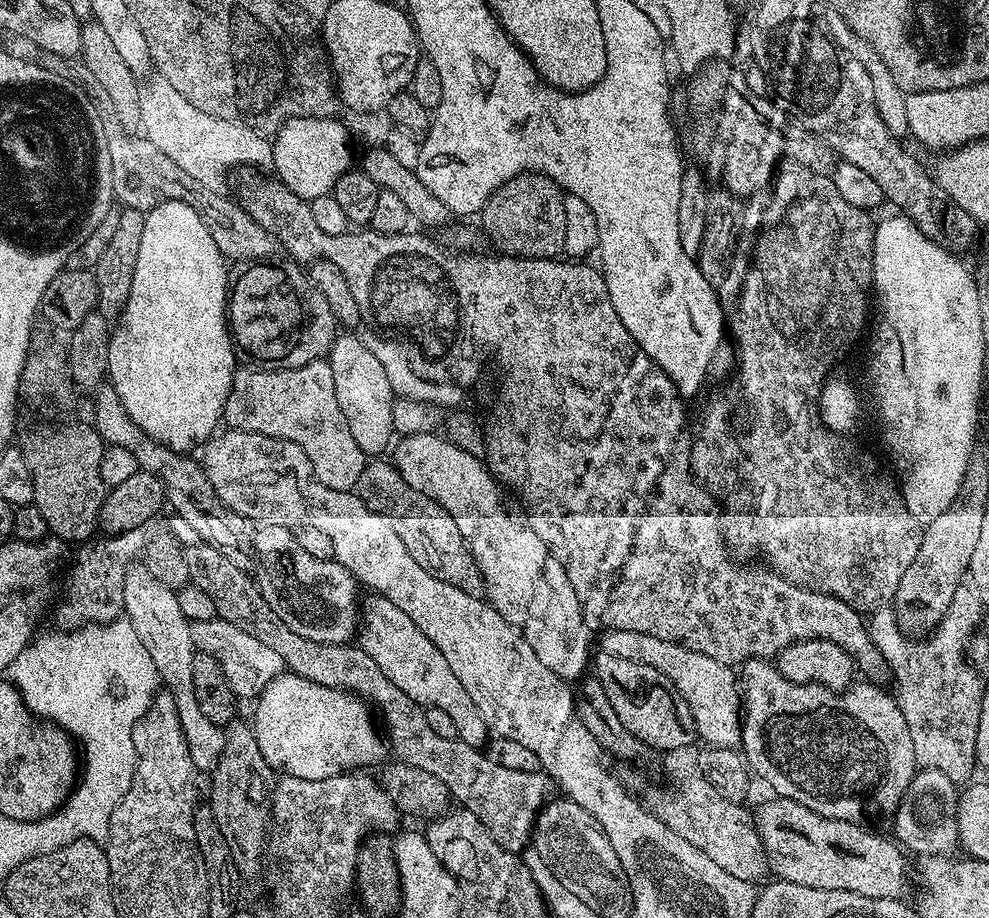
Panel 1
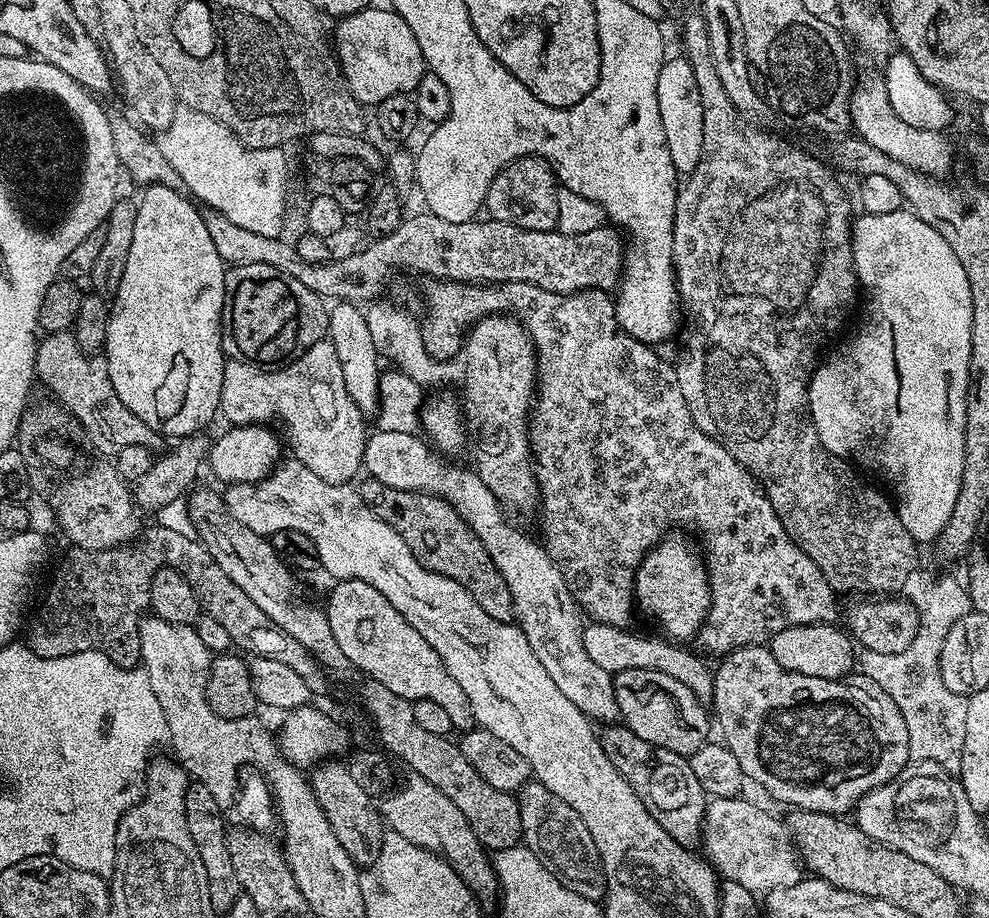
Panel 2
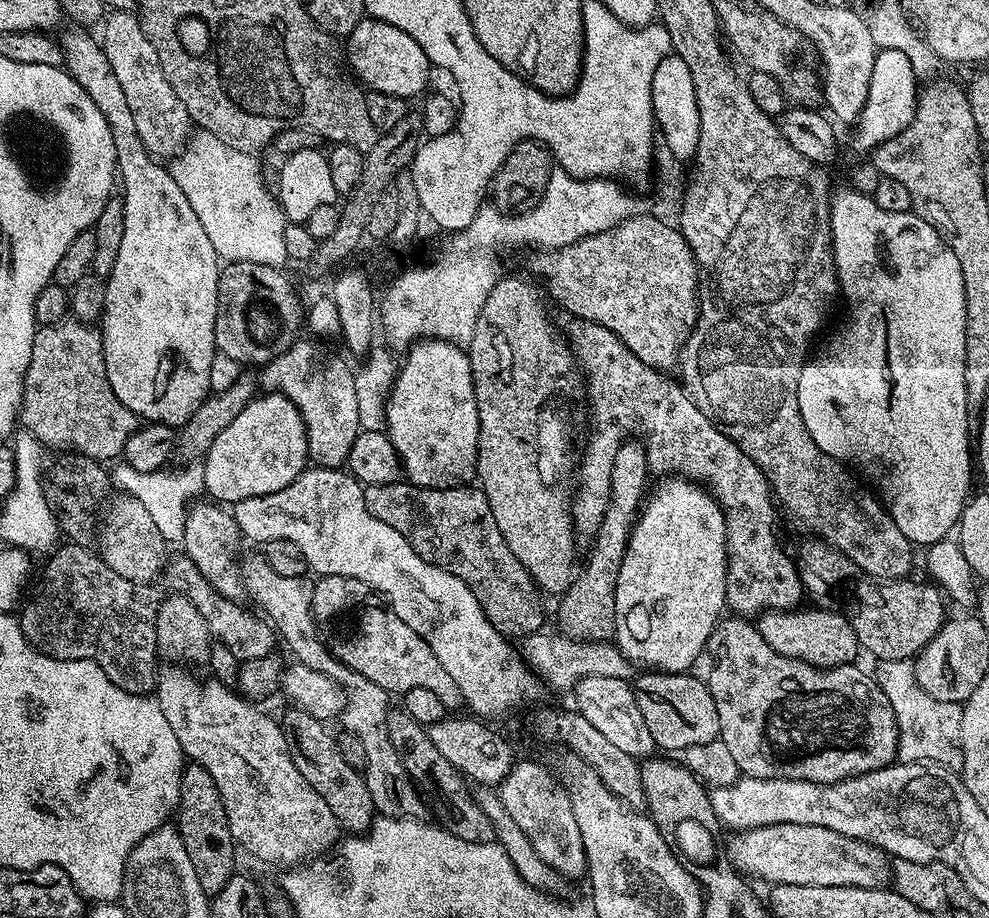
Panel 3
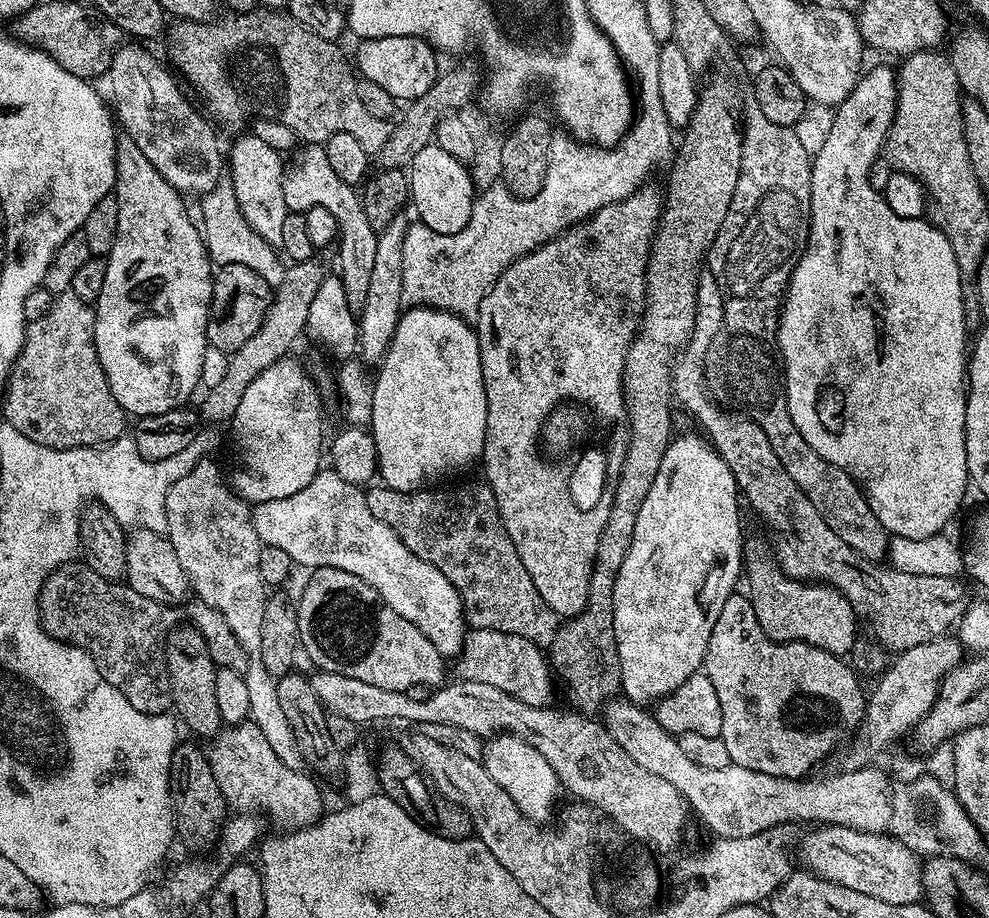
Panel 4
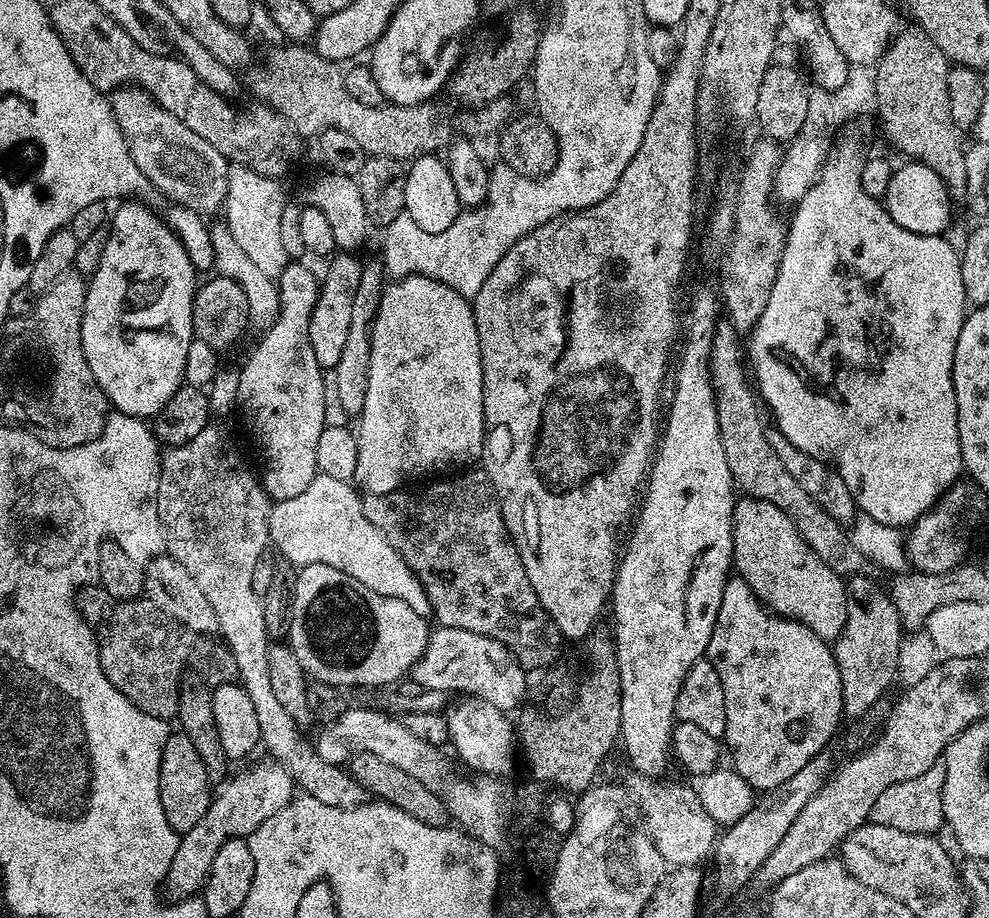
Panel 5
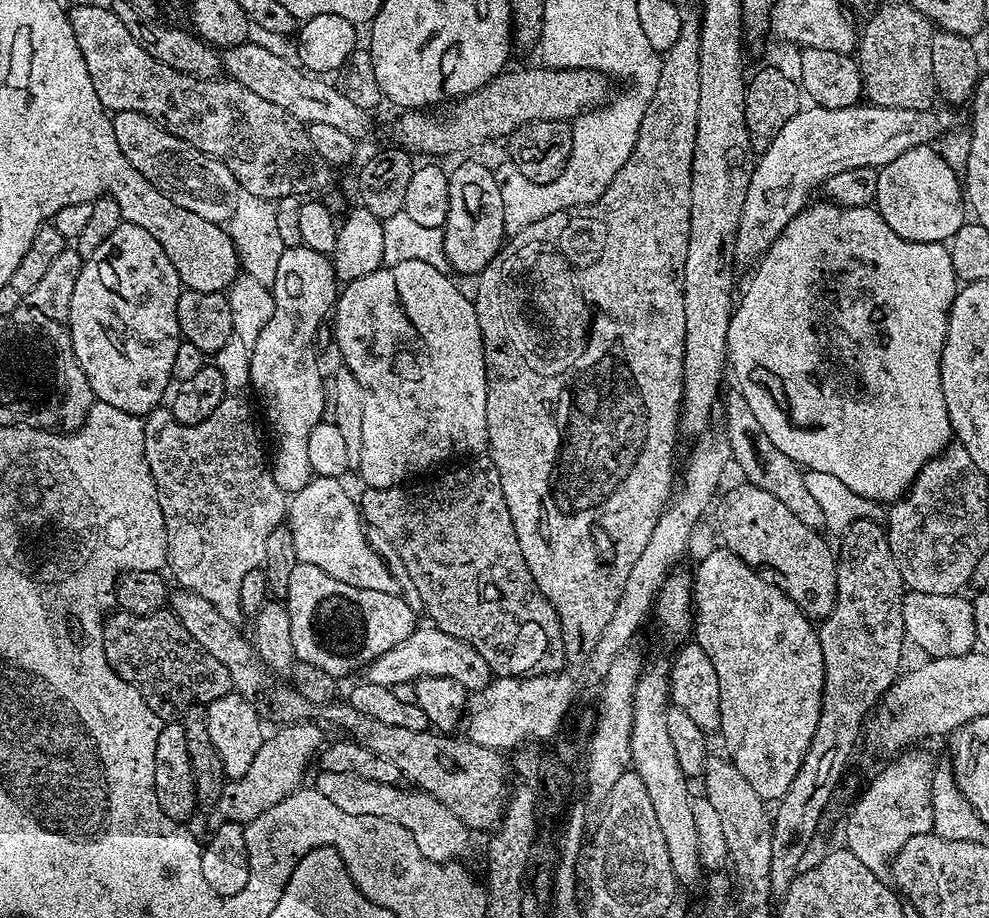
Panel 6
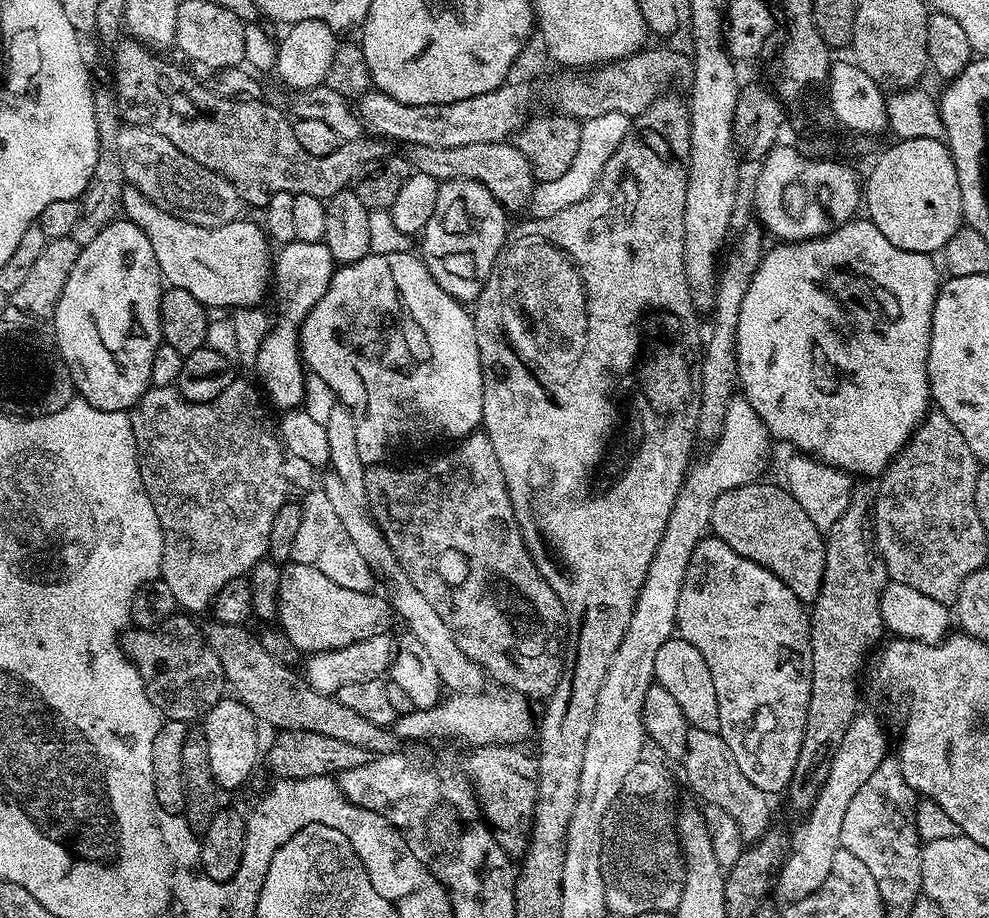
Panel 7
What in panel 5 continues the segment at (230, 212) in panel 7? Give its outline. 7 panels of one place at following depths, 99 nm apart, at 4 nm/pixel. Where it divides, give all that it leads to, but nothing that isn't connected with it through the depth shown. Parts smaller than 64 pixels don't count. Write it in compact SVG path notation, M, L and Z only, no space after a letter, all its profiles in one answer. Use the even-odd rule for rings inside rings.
M139 86L116 89L111 93L110 103L128 144L130 158L134 158L134 166L146 174L161 197L169 196L167 199L171 203L186 206L205 218L211 217L211 212L219 213L223 209L230 161L218 154L206 138L194 134L186 122L178 122L170 110L163 108Z

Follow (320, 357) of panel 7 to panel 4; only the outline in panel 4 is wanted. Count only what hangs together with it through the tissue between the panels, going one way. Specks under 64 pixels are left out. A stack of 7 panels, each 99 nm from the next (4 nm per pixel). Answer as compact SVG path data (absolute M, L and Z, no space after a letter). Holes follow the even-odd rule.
M412 306L401 311L400 321L396 323L396 329L392 340L388 343L388 349L384 352L384 359L379 361L380 373L374 376L372 387L372 421L370 431L372 441L376 447L376 470L383 487L402 490L403 492L418 492L435 485L443 476L451 472L460 472L468 468L472 463L479 461L484 455L484 443L486 442L486 390L482 382L482 362L480 361L480 347L476 337L475 327L465 317L456 316L452 312L443 312L440 308L426 308Z

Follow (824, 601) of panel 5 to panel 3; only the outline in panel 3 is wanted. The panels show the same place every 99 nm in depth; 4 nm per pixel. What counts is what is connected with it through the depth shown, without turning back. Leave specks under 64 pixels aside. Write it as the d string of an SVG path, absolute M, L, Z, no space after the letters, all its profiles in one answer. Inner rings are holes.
M801 606L787 612L761 612L755 626L778 654L813 664L815 668L837 668L853 663L855 656L862 652L854 626L850 626L843 612L831 612L829 608Z

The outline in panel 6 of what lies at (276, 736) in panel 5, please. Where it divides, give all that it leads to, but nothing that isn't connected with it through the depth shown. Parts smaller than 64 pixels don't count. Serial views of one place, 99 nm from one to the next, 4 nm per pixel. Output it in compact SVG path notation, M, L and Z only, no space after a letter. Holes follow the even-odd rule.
M225 395L223 402L206 418L197 424L183 424L174 418L171 407L161 406L143 417L144 421L144 445L146 446L146 466L150 466L150 474L156 483L158 494L158 506L162 506L162 518L166 526L166 542L168 543L167 567L172 568L171 579L177 580L181 589L200 594L206 598L222 614L222 618L239 621L242 613L240 610L240 595L242 594L242 578L250 570L261 567L266 554L266 538L276 528L278 517L272 513L272 492L274 493L274 481L269 461L264 460L264 448L260 445L260 436L256 433L256 424L252 421L252 408L240 396ZM317 771L314 786L318 794L323 794L329 802L334 802L338 810L345 814L358 814L359 816L373 816L374 818L386 818L390 822L398 822L406 830L410 830L410 838L414 838L418 850L428 860L436 864L446 864L459 861L460 856L468 852L468 836L470 829L453 814L446 810L442 802L438 802L426 792L409 790L404 786L383 784L382 782L366 782L366 778L358 778L350 774L330 774Z

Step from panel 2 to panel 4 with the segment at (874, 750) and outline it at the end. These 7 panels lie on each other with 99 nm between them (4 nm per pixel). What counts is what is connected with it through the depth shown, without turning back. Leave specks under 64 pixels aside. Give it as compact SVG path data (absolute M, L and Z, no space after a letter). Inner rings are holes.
M734 594L726 598L722 611L718 614L718 622L714 622L714 630L710 630L710 642L706 646L702 671L705 676L714 682L714 691L718 694L718 702L722 702L722 730L719 738L726 742L726 750L730 753L732 763L746 766L746 770L758 770L762 774L770 774L787 780L798 780L809 775L808 772L819 760L824 760L828 755L835 753L845 743L844 735L855 733L864 717L866 692L860 689L861 677L854 671L847 659L830 654L826 650L818 650L818 646L810 646L806 642L797 640L771 640L758 626L758 618L752 609L751 599L747 595Z

